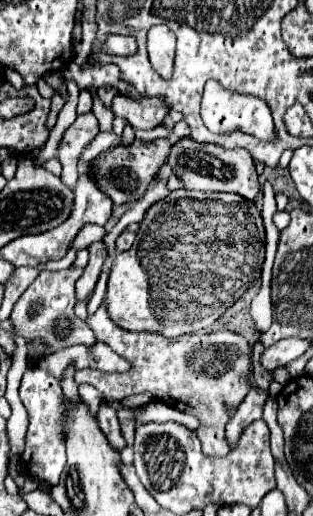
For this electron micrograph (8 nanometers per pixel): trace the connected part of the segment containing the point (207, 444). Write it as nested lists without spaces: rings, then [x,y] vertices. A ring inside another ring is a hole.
[[[101,305],[95,315],[87,317],[87,323],[99,341],[105,341],[115,353],[131,363],[131,371],[101,375],[97,369],[81,369],[75,373],[77,385],[89,383],[115,403],[133,393],[149,391],[157,401],[199,417],[201,427],[197,437],[201,437],[203,453],[207,457],[225,457],[229,451],[225,443],[229,411],[235,409],[251,389],[247,383],[247,369],[251,363],[249,345],[241,335],[217,331],[167,339],[155,333],[127,333],[109,319],[105,305]]]

